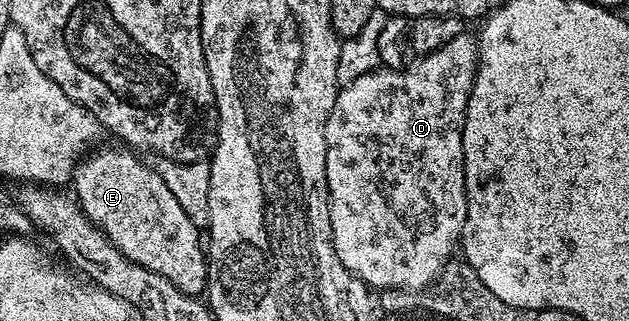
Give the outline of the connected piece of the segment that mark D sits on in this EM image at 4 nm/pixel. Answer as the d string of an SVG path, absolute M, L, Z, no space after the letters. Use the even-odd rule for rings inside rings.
M467 31L450 38L446 46L434 50L429 56L422 56L411 66L397 70L380 66L375 71L355 78L352 84L343 85L337 91L334 110L326 122L326 182L328 183L328 209L330 210L330 230L334 250L357 280L367 284L369 289L376 290L409 290L408 288L427 289L436 281L440 271L449 260L453 259L455 250L464 235L464 223L468 217L468 195L464 181L464 151L462 134L464 133L464 111L474 86L476 67L480 65L480 46L475 35L468 36Z

